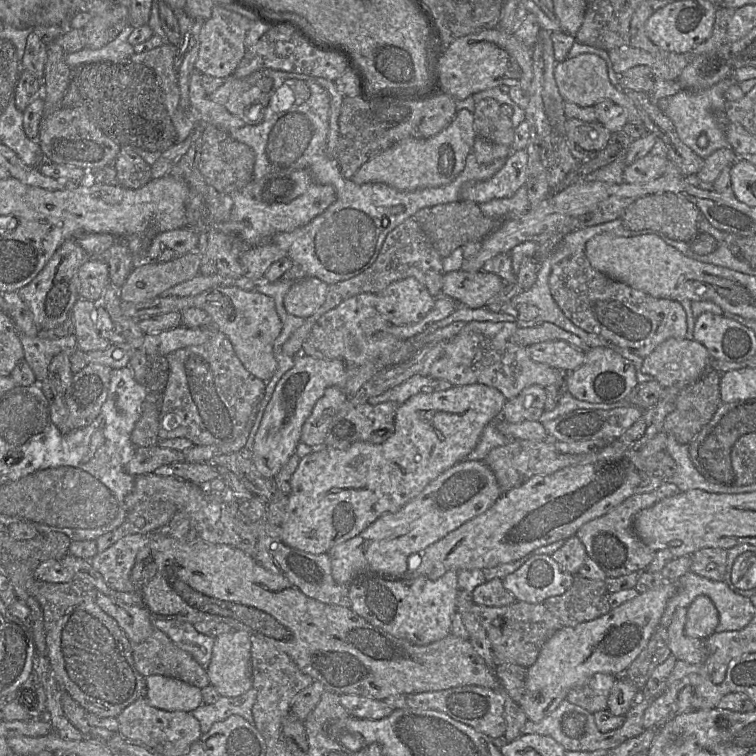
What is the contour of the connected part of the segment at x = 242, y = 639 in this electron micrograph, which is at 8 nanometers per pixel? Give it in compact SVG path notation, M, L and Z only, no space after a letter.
M242 630L215 637L206 672L220 696L237 697L252 688L250 637Z

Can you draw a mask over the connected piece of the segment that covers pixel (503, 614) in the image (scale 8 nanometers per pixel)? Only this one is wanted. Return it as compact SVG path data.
M519 600L506 606L474 603L473 612L488 635L496 660L499 663L516 664L527 669L535 663L544 643L563 626L544 603L528 603Z

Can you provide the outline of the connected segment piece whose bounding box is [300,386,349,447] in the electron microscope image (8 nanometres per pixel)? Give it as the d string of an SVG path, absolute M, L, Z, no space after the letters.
M341 387L326 388L303 424L300 442L311 447L323 446L331 422L348 398Z

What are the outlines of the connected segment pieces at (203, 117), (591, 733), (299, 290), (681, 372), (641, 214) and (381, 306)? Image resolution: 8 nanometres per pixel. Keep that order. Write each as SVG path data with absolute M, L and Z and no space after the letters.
M194 70L189 81L190 106L197 112L199 123L210 124L226 132L247 125L242 119L230 114L225 107L209 99L202 86L202 75Z
M638 696L631 708L625 715L625 722L622 726L609 732L601 732L595 722L593 713L586 709L563 700L559 706L539 722L527 720L523 727L523 734L536 733L553 737L566 750L572 751L595 751L610 750L622 744L624 741L639 736L644 730L643 715L653 698Z
M306 277L294 282L284 297L286 311L307 319L325 301L329 285L316 277Z
M669 338L643 358L642 372L653 376L664 388L684 387L701 378L710 369L710 355L706 347L694 339Z
M665 192L641 197L627 206L621 220L623 226L632 231L652 229L668 238L690 243L699 233L698 224L701 216L699 208L682 196Z
M406 278L377 294L376 310L393 326L411 325L433 309L435 300L422 283Z

